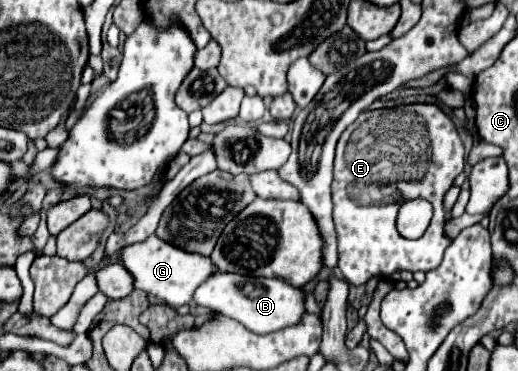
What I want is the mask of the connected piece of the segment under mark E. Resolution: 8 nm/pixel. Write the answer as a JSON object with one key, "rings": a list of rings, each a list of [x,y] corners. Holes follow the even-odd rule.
{"rings":[[[407,104],[397,108],[363,110],[359,118],[347,126],[337,142],[335,178],[333,178],[333,222],[339,246],[339,270],[349,284],[365,284],[369,278],[389,278],[393,272],[429,272],[443,260],[449,238],[443,232],[445,208],[443,196],[453,186],[457,174],[465,168],[465,150],[461,136],[439,104]],[[423,198],[433,204],[433,218],[427,232],[419,240],[403,240],[397,232],[397,212],[403,202]]]}

